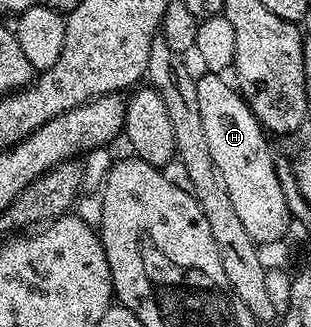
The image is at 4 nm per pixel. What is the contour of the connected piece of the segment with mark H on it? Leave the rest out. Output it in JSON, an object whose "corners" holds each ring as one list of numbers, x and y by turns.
{"corners":[[202,72,196,78,197,85,197,105,200,106,201,121,205,130,206,141,209,144,209,155,213,158,214,167,217,168,222,178,222,183,229,193,229,199,233,202,233,207,237,212,237,217,244,223,244,228,248,230,249,237,253,237,257,245,267,245,282,242,290,232,293,222,291,203,287,201,287,195,283,189,280,177,277,175,273,153,269,145,270,136,266,133,263,125,252,109,247,104,247,100,225,78,218,72]]}

